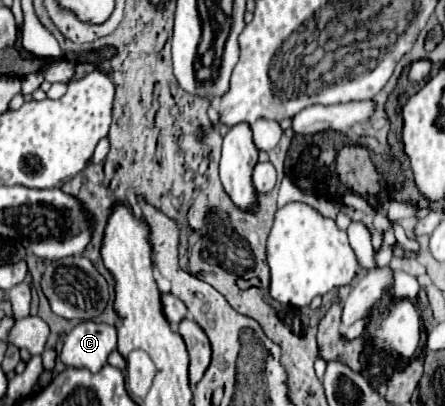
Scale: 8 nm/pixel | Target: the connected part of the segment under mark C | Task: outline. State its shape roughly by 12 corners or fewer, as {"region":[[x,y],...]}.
{"region":[[78,323],[64,339],[66,367],[100,371],[116,349],[116,327]]}

